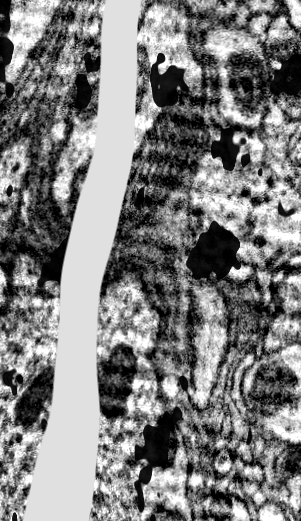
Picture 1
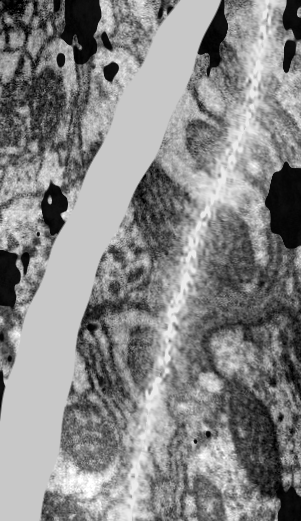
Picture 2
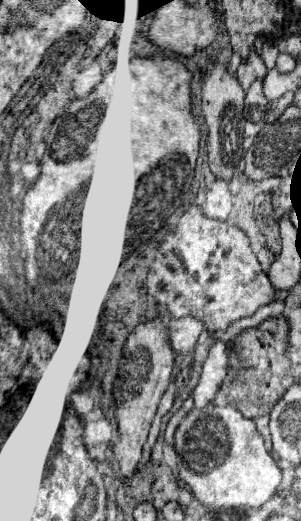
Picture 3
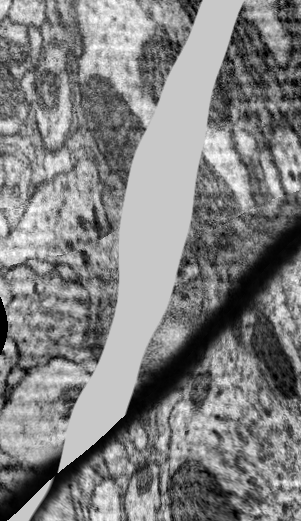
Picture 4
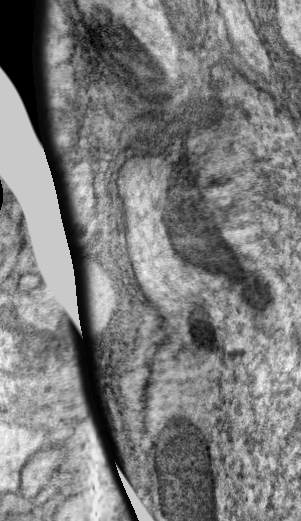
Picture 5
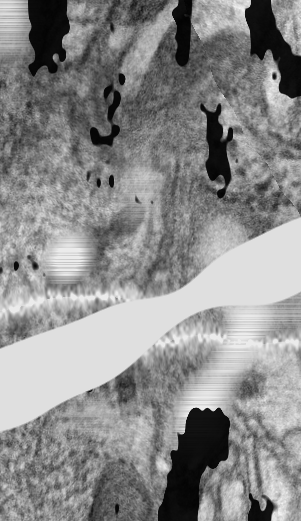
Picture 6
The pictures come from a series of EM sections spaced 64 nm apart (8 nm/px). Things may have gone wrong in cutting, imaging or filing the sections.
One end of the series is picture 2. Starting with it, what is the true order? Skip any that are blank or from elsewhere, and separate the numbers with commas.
2, 3, 1, 4, 6, 5

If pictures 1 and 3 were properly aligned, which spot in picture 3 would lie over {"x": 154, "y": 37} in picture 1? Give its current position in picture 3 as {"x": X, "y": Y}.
{"x": 144, "y": 85}

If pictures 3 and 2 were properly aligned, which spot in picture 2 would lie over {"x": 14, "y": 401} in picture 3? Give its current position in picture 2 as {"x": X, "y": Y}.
{"x": 248, "y": 390}

